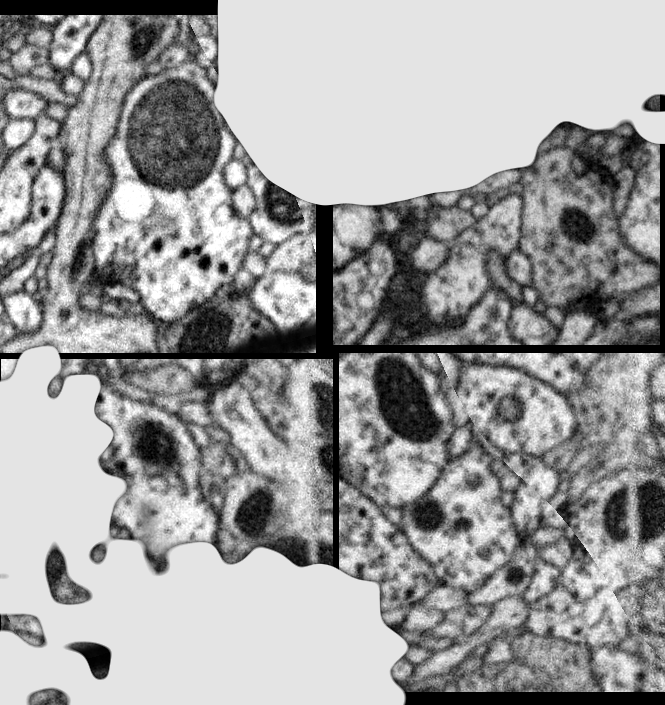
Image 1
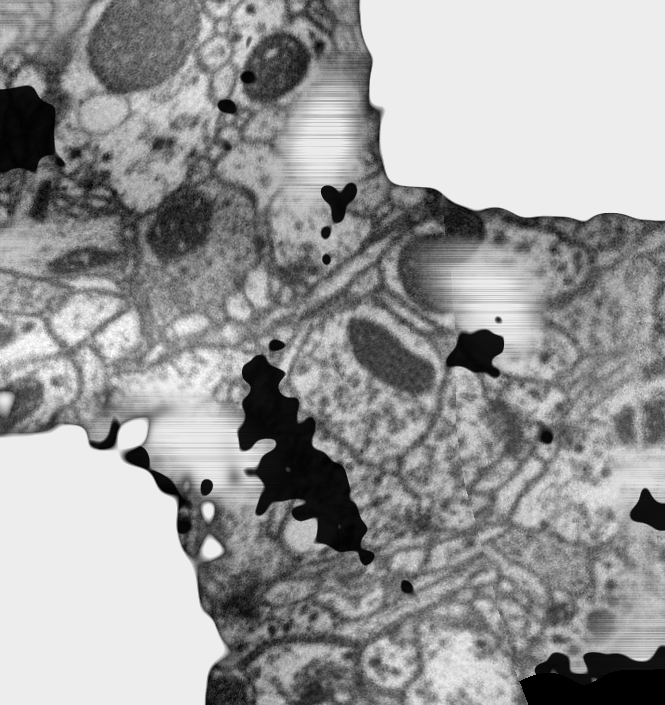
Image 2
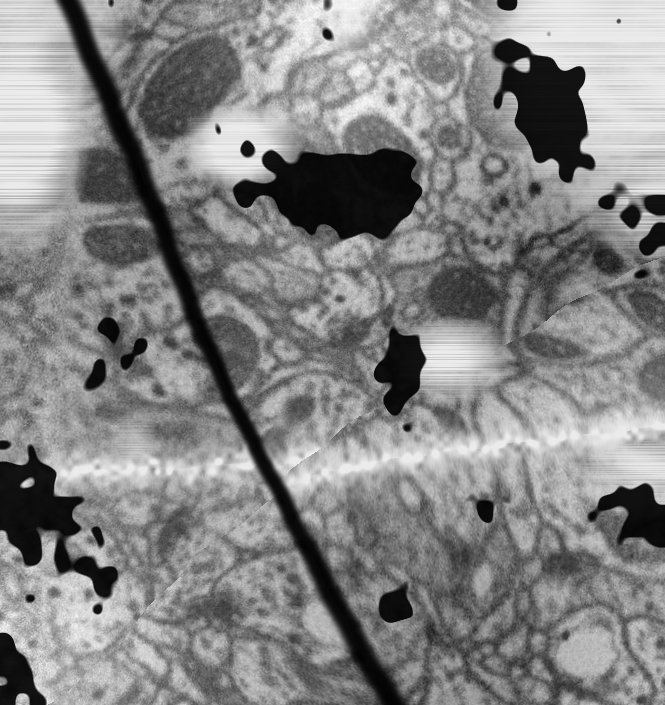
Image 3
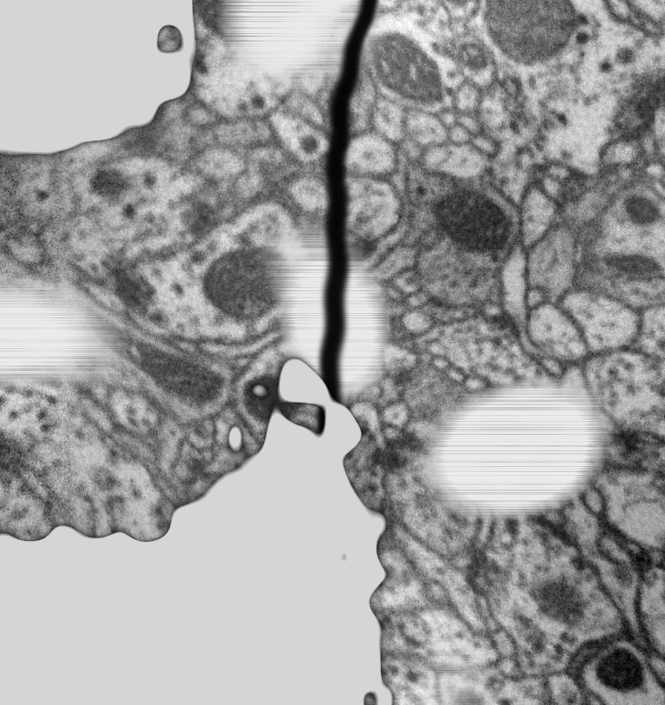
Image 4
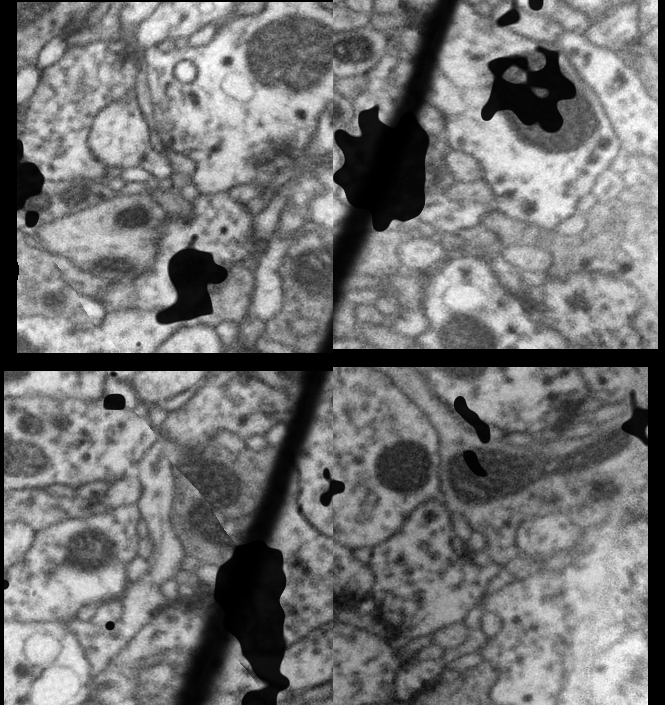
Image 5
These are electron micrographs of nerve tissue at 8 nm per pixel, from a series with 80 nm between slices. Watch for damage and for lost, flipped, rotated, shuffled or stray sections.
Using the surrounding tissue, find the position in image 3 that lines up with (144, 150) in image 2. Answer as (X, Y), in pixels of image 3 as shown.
(506, 213)

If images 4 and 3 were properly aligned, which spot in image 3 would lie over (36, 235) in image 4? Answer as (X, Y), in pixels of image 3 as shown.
(40, 292)

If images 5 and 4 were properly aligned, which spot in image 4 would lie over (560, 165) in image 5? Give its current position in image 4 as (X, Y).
(228, 51)

